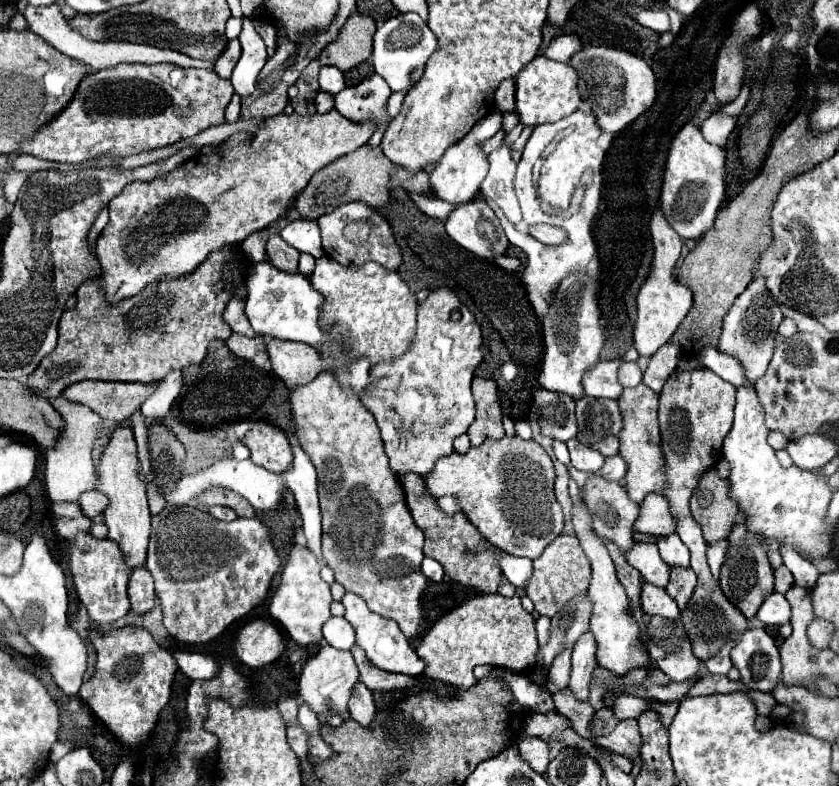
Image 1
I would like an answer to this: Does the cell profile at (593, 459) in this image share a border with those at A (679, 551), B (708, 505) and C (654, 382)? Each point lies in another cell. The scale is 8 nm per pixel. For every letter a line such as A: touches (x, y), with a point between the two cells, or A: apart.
A: apart
B: apart
C: apart

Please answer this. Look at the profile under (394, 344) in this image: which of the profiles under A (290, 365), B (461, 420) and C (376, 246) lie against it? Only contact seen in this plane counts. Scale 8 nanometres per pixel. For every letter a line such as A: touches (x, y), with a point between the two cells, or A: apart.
A: touches (319, 353)
B: touches (408, 348)
C: touches (359, 264)

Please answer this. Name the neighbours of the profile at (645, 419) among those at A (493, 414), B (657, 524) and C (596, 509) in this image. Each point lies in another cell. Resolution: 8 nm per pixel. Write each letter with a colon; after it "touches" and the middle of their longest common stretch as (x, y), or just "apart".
A: apart
B: touches (649, 494)
C: touches (629, 495)

